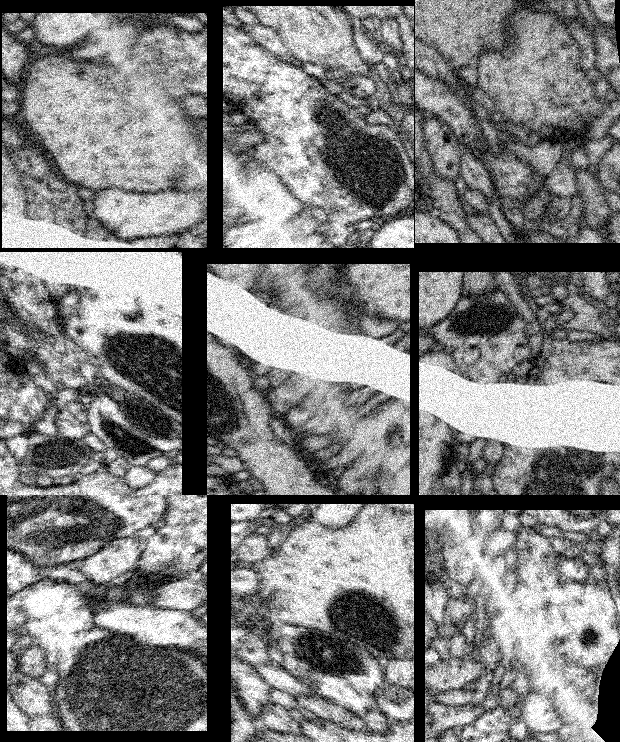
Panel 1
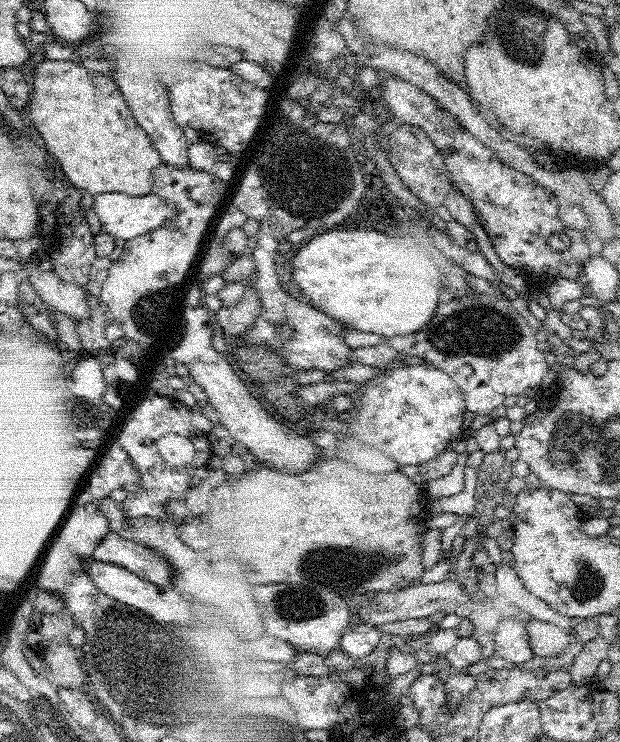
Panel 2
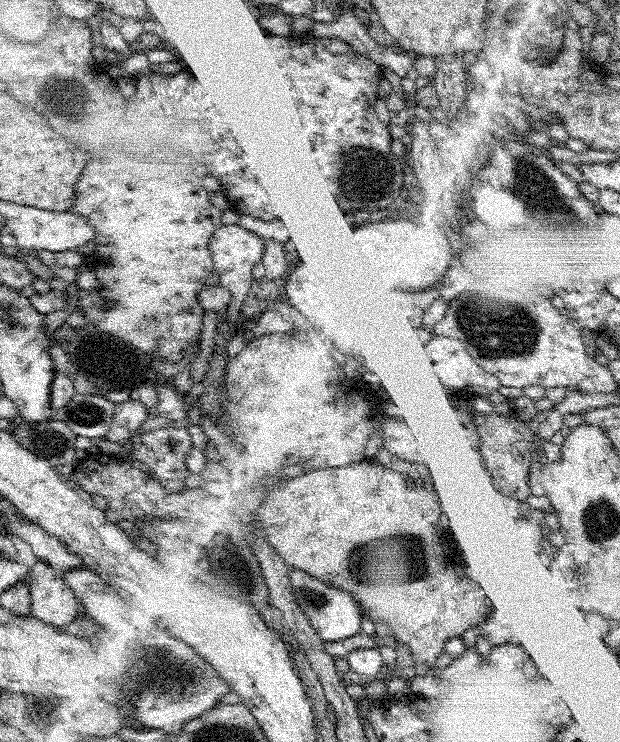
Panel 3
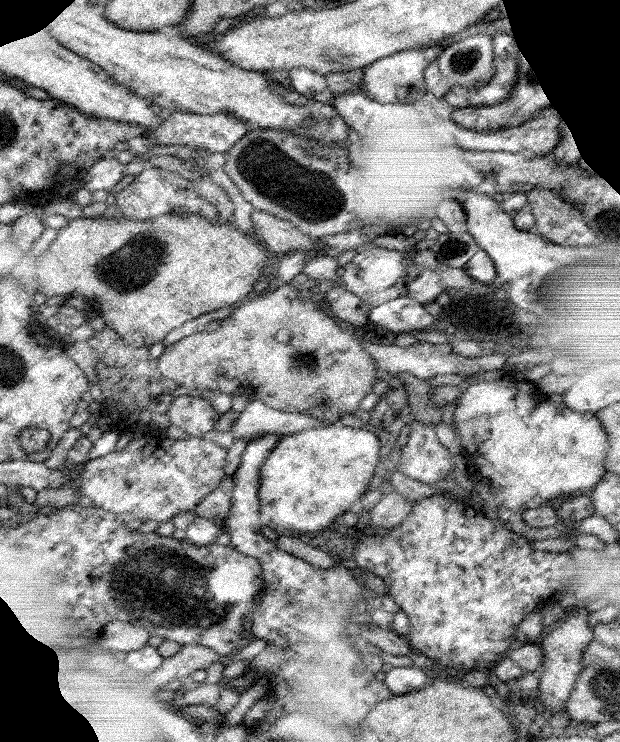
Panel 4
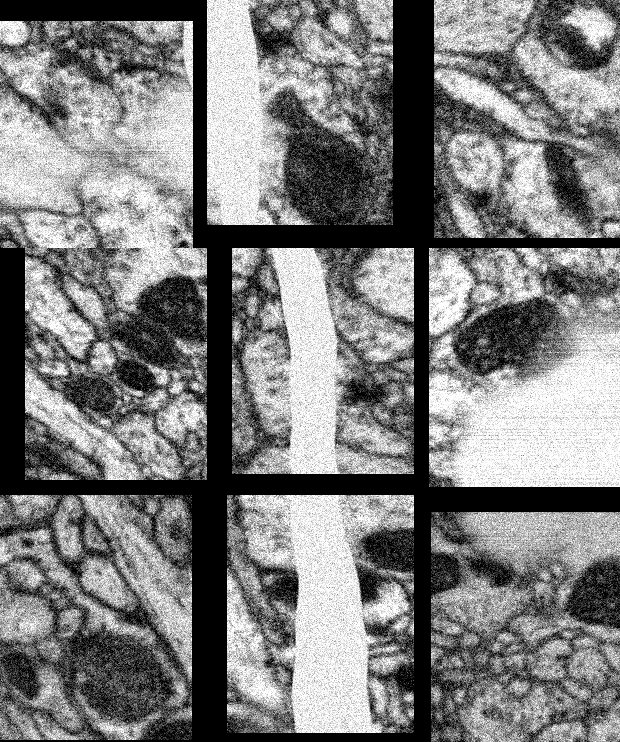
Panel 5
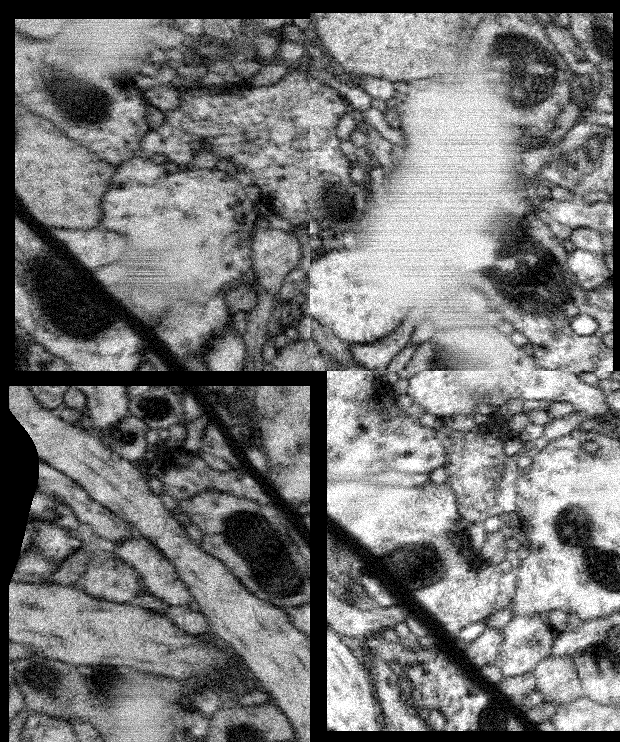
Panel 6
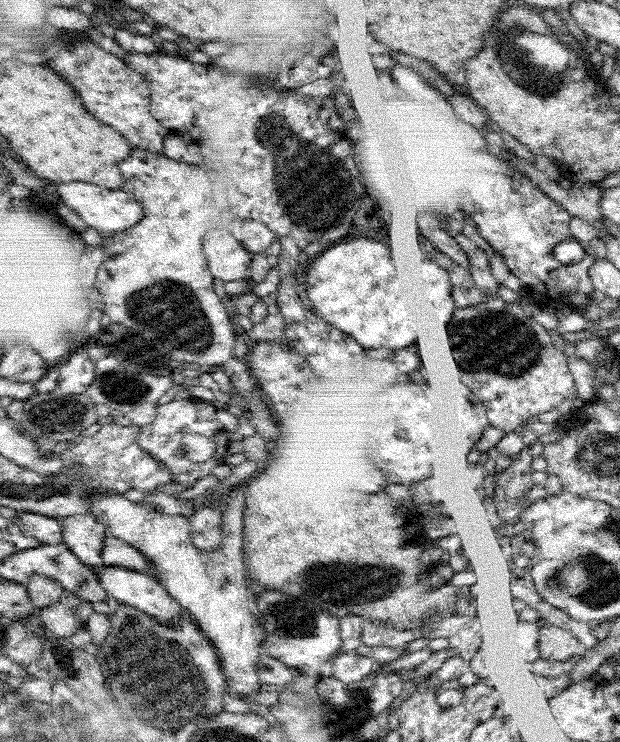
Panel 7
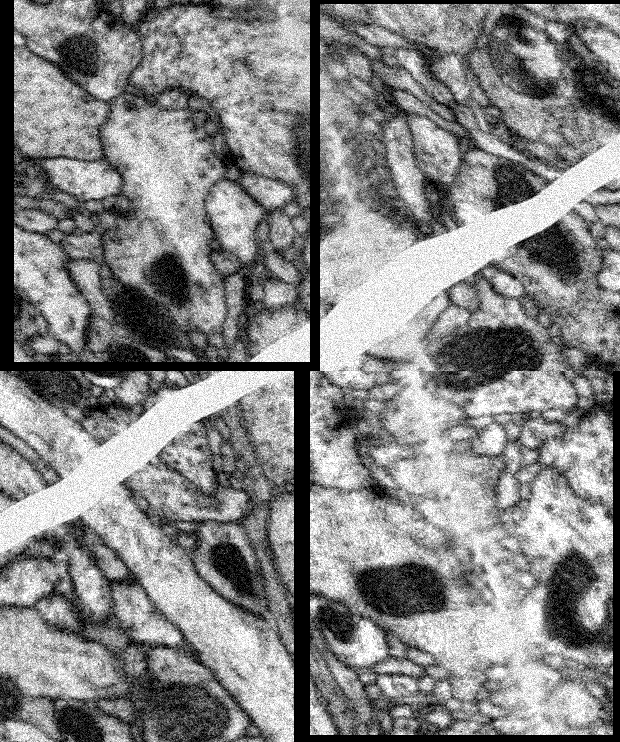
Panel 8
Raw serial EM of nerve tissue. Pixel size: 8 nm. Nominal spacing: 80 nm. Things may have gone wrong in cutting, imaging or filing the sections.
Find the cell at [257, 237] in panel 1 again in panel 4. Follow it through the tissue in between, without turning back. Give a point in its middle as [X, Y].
[424, 459]

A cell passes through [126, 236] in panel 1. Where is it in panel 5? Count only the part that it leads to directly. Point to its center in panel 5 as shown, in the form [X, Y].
[63, 236]

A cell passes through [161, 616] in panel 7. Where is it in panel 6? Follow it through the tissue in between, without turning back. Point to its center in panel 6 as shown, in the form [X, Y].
[140, 553]

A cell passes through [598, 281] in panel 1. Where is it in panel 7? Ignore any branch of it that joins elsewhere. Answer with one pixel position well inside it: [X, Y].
[607, 278]

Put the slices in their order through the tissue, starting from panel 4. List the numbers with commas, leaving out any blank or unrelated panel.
4, 6, 3, 8, 5, 7, 2, 1

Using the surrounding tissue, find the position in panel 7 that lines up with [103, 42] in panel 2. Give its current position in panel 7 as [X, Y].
[60, 38]

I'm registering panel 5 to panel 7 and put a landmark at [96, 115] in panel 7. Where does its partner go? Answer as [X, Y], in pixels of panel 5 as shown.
[73, 139]

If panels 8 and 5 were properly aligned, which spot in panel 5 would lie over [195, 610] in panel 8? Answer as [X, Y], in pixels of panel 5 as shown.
[143, 574]

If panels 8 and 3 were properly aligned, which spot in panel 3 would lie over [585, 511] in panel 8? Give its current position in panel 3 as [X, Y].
[616, 470]

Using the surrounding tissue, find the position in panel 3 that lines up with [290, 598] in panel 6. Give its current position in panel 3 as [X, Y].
[250, 600]

